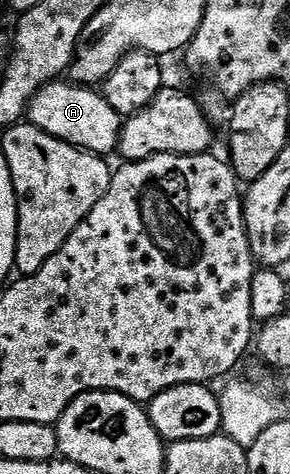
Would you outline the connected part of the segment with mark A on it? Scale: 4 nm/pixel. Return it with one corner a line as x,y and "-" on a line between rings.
73,81
46,83
32,97
25,118
36,129
81,151
90,151
103,157
109,156
109,151
118,151
118,138
124,122
123,116
118,115
112,105
108,105
105,95
93,86
79,85

